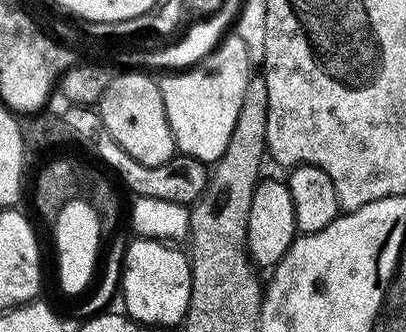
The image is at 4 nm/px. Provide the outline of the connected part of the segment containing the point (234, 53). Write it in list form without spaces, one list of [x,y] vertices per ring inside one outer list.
[[[234,33],[225,34],[211,53],[204,56],[199,63],[181,70],[179,73],[164,73],[158,82],[162,101],[166,105],[166,117],[176,139],[176,150],[179,154],[189,155],[207,165],[226,153],[226,145],[230,141],[230,133],[234,133],[234,121],[238,121],[238,109],[242,109],[242,93],[246,93],[246,85],[250,78],[250,64],[246,57],[246,44],[242,37]]]

